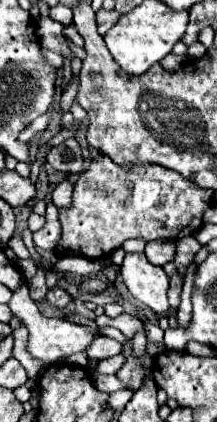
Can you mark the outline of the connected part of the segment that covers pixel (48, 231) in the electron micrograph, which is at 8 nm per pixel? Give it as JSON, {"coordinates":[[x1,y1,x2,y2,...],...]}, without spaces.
{"coordinates":[[49,203,49,205,47,205,47,221,45,221,45,225,43,225,39,231,33,233,33,243,35,243,35,247,39,247,39,249,51,251,51,249,57,247,55,243,59,243,59,239,61,239,59,211,57,211,57,207,55,207,53,203]]}

